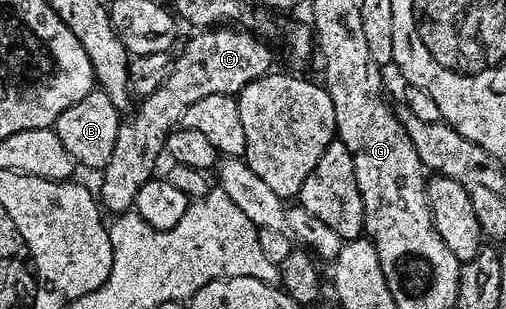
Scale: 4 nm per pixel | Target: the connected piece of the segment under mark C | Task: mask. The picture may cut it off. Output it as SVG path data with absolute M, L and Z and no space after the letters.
M208 27L197 33L200 33L197 37L189 39L180 58L173 60L170 75L162 87L154 95L143 98L128 118L133 117L120 126L110 163L99 174L98 197L112 215L129 212L135 206L140 185L152 180L157 172L156 156L165 152L167 137L180 125L182 115L186 115L192 104L206 99L206 95L238 95L254 79L266 76L273 68L272 49L268 46L271 44L255 32L240 27Z

